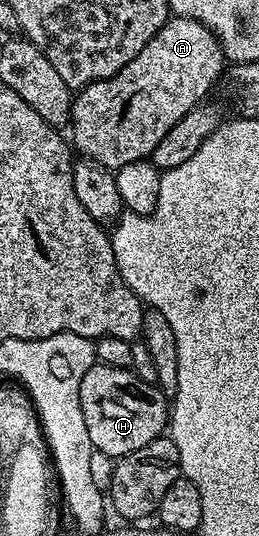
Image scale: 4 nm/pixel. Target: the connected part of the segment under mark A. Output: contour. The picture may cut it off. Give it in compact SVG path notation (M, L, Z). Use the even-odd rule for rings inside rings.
M170 16L127 67L114 77L85 86L73 97L72 148L108 171L152 158L159 139L206 100L204 97L221 73L221 61L221 47L208 27L189 17Z

